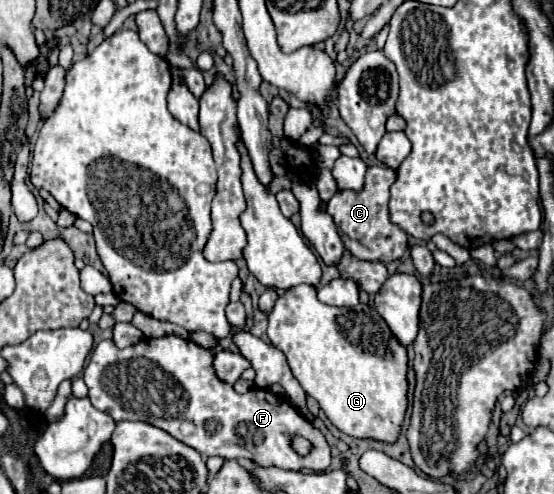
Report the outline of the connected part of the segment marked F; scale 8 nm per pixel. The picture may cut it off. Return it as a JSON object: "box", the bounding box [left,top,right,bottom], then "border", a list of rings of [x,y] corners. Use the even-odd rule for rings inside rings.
{"box":[84,335,330,471],"border":[[[166,335],[158,339],[142,339],[132,347],[116,349],[112,341],[100,341],[94,349],[86,369],[84,381],[88,387],[88,397],[92,405],[100,411],[108,411],[114,421],[146,421],[154,427],[164,429],[174,439],[186,443],[188,447],[196,449],[198,453],[210,457],[220,455],[224,459],[248,459],[258,465],[276,465],[282,469],[308,469],[308,471],[324,471],[330,465],[330,447],[326,437],[308,421],[304,415],[296,413],[292,405],[284,397],[272,395],[268,389],[250,389],[248,393],[240,395],[232,389],[232,385],[220,381],[214,373],[214,355],[212,351],[196,345],[190,339]],[[292,437],[308,437],[312,441],[312,453],[300,457],[292,449]]]}

